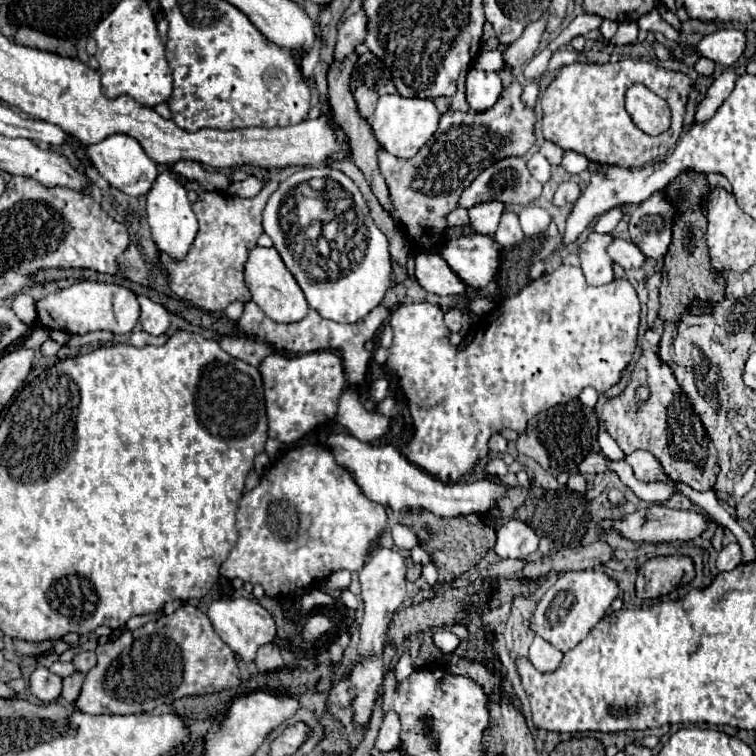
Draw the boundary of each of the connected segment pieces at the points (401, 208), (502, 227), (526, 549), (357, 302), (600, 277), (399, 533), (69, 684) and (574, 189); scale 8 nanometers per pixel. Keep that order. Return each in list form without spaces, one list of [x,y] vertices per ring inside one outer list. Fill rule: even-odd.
[[[513,83],[501,93],[499,101],[483,113],[445,113],[435,135],[411,159],[397,159],[379,149],[379,169],[393,201],[393,209],[389,211],[391,219],[403,227],[413,245],[423,249],[439,245],[449,227],[447,215],[457,209],[461,193],[485,167],[505,157],[523,157],[535,141],[533,125],[535,113],[533,109],[523,107],[521,85]]]
[[[505,211],[505,213],[501,215],[501,223],[499,223],[497,231],[493,233],[493,239],[495,239],[501,247],[513,247],[513,245],[521,243],[523,231],[521,231],[521,227],[519,227],[517,213]]]
[[[509,519],[497,529],[497,543],[493,551],[501,559],[525,559],[539,547],[539,535],[523,521]]]
[[[323,165],[321,167],[305,167],[297,173],[293,173],[269,197],[265,211],[263,211],[263,229],[273,239],[273,245],[279,251],[285,267],[293,273],[299,287],[303,289],[309,307],[315,309],[321,317],[337,321],[337,323],[357,323],[383,301],[383,297],[391,285],[391,259],[389,259],[389,249],[387,249],[387,237],[379,231],[379,227],[369,217],[369,209],[357,189],[357,185],[345,173],[331,169],[327,165],[325,167]],[[313,177],[333,181],[335,193],[341,189],[341,197],[353,199],[353,211],[351,211],[351,207],[347,209],[347,205],[345,205],[345,209],[341,213],[343,215],[341,225],[345,225],[345,229],[341,229],[341,235],[337,239],[325,241],[321,235],[321,223],[319,223],[317,225],[317,241],[313,247],[289,249],[285,243],[283,229],[281,229],[281,225],[277,225],[277,209],[281,209],[281,205],[291,189],[295,189],[301,181],[309,181]],[[351,213],[353,213],[353,219],[351,219]],[[307,269],[353,269],[353,271],[345,271],[341,277],[333,277],[333,281],[313,281],[309,277]]]
[[[589,233],[587,239],[579,247],[581,269],[589,285],[603,285],[613,281],[613,261],[607,255],[607,245],[611,243],[611,235]]]
[[[397,523],[397,525],[393,525],[391,531],[393,531],[393,541],[399,549],[413,549],[419,545],[417,535],[411,531],[411,527]]]
[[[77,673],[71,675],[71,677],[65,677],[63,679],[63,693],[61,693],[61,697],[65,701],[69,701],[69,703],[75,703],[77,697],[79,697],[83,681],[84,676]]]
[[[565,181],[565,183],[561,183],[561,185],[559,185],[559,189],[555,191],[553,203],[555,203],[557,207],[565,205],[565,201],[575,203],[575,201],[579,199],[579,195],[581,195],[581,187],[579,187],[575,181]]]

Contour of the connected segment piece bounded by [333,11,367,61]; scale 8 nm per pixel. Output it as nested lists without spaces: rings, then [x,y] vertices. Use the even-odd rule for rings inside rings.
[[[359,11],[343,21],[343,25],[339,27],[333,61],[341,61],[341,57],[347,57],[349,53],[353,53],[353,49],[365,39],[365,27],[367,27],[367,19],[365,19],[363,11]]]

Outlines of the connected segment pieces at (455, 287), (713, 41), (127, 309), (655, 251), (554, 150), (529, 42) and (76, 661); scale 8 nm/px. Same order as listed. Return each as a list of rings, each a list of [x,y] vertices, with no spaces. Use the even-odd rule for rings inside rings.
[[[419,253],[415,263],[415,279],[427,293],[447,297],[465,291],[463,281],[451,271],[439,253]]]
[[[719,29],[697,43],[697,53],[725,67],[733,65],[745,49],[745,33],[739,29]]]
[[[81,281],[67,289],[55,291],[45,299],[37,301],[39,321],[57,331],[67,331],[73,335],[85,335],[91,331],[113,331],[113,333],[131,333],[139,321],[139,303],[137,295],[121,285],[109,285],[99,281]]]
[[[661,191],[635,207],[629,219],[629,235],[645,257],[659,259],[667,253],[671,243],[673,215],[673,205]]]
[[[545,141],[545,143],[543,143],[543,147],[541,147],[541,153],[547,157],[547,161],[549,161],[549,163],[553,163],[553,165],[559,165],[559,163],[561,163],[563,149],[561,149],[561,147],[557,147],[555,143]]]
[[[541,17],[533,23],[529,23],[525,27],[525,35],[521,35],[515,43],[511,43],[505,51],[503,51],[503,59],[509,67],[517,69],[517,67],[523,67],[531,61],[531,57],[535,55],[539,43],[541,43],[541,37],[545,33],[545,27],[547,27],[547,19]]]
[[[79,651],[79,653],[73,657],[73,665],[75,665],[77,671],[87,673],[87,671],[95,665],[95,653],[93,653],[93,651]]]

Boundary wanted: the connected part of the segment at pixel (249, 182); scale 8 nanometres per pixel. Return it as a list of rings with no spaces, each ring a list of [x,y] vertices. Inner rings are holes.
[[[247,177],[241,183],[231,183],[229,189],[227,189],[227,193],[233,195],[233,197],[255,197],[261,191],[261,187],[263,187],[263,183],[259,179]]]

